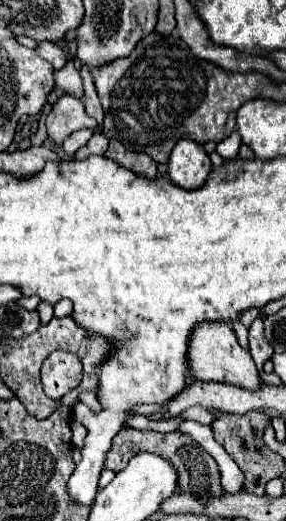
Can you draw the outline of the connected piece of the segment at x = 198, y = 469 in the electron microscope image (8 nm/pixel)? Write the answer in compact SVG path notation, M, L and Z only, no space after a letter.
M122 429L114 439L112 439L112 447L106 453L106 461L104 467L112 469L112 471L120 471L126 467L126 463L132 459L132 455L136 453L156 453L162 455L164 459L168 459L180 473L178 479L178 489L176 491L190 491L190 473L196 473L196 481L200 483L200 499L210 499L210 497L218 497L222 495L222 487L220 487L220 471L218 465L214 463L214 459L186 433L182 431L172 431L172 433L158 433L158 431L138 431L138 429Z

